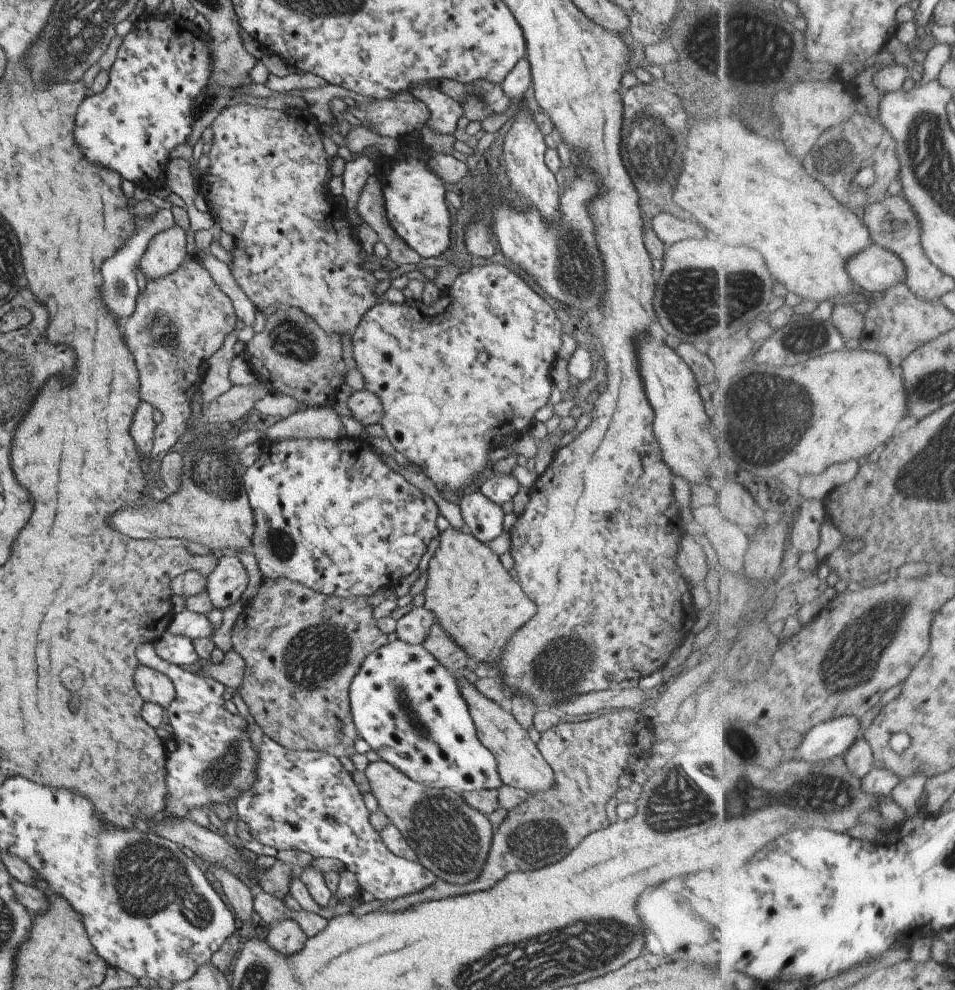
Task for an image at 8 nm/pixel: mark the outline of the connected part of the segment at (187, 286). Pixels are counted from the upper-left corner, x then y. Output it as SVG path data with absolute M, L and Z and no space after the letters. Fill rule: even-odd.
M192 257L177 272L148 281L146 290L137 297L134 313L126 322L126 346L132 352L136 370L140 374L140 399L164 415L162 422L154 425L153 451L150 454L148 473L153 485L163 491L165 484L157 460L158 453L168 452L184 435L191 416L190 399L201 387L207 361L223 346L224 338L234 330L236 322L237 317L230 298L220 290L202 263Z

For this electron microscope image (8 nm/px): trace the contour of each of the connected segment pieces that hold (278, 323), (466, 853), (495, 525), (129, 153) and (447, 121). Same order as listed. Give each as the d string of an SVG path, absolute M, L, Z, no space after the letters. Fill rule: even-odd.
M280 307L265 319L264 330L247 343L244 357L254 374L263 379L272 392L289 394L305 402L302 408L323 407L331 404L338 389L345 384L348 367L342 358L341 336L326 333L309 315L296 307Z
M369 762L364 771L368 777L371 792L378 799L378 807L381 812L396 826L404 839L411 846L417 857L417 862L430 870L436 877L447 883L464 885L474 881L478 872L485 866L487 855L493 840L492 824L488 816L471 808L450 788L436 789L412 781L406 774L399 772L394 766L383 762Z
M479 490L463 497L457 503L464 523L478 541L487 544L502 534L505 513L500 505L493 504Z
M142 14L133 30L123 38L116 62L108 74L106 89L86 97L80 104L73 131L77 144L93 164L115 171L121 178L132 183L140 182L148 189L163 186L165 167L172 159L170 150L178 144L185 144L189 138L193 122L190 115L192 102L211 76L206 30L176 14Z
M419 85L410 90L429 110L427 124L441 134L452 135L456 130L457 121L464 115L463 106L442 94L435 85Z

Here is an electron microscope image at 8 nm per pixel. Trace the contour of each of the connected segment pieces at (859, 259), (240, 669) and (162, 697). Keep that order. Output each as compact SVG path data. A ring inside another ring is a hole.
M876 242L862 254L854 256L848 269L856 283L870 292L888 292L908 280L908 268L899 251Z
M233 649L225 654L225 660L220 664L212 664L200 668L200 672L206 677L211 677L217 682L220 682L224 687L230 687L238 690L243 682L245 672L245 661L240 654L237 654Z
M140 664L134 672L134 684L140 696L146 702L158 704L166 709L174 701L175 687L173 681L164 673Z

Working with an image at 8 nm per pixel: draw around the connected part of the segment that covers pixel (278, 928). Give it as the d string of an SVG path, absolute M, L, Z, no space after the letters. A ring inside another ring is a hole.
M285 919L272 926L266 941L279 955L296 954L304 948L308 937L294 919Z

